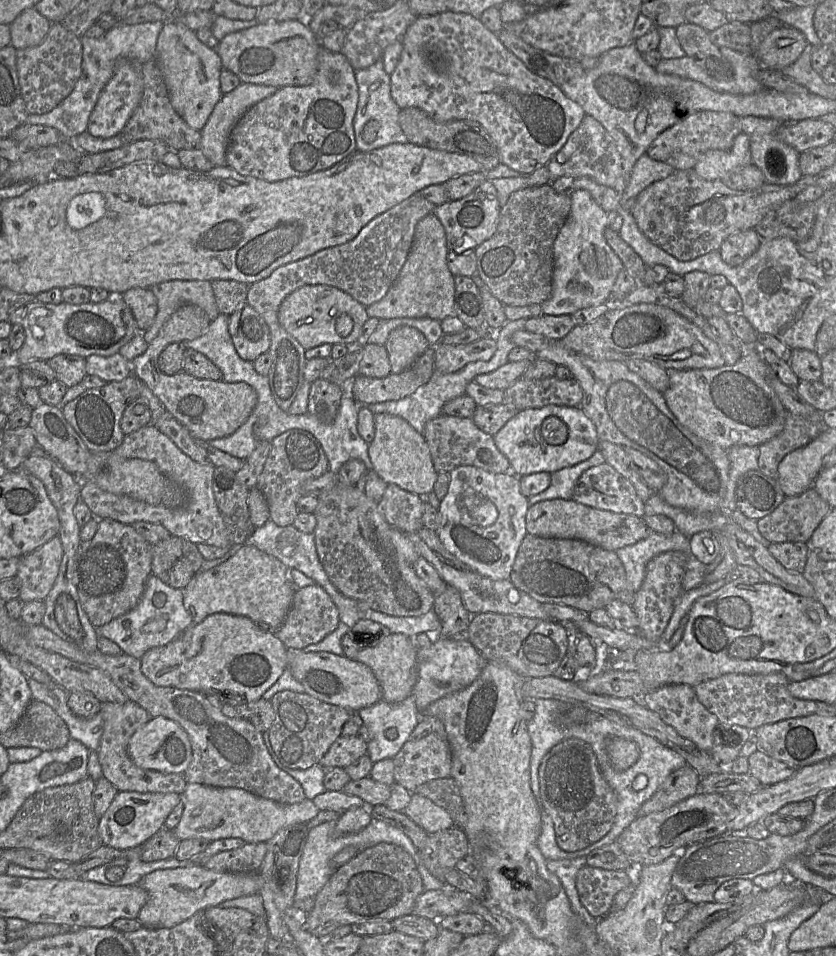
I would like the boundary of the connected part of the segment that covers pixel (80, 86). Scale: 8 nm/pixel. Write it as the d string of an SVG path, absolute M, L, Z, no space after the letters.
M148 22L135 25L119 25L106 31L99 38L79 37L82 43L82 72L72 92L53 110L45 114L29 114L25 123L45 125L55 128L62 137L74 144L83 153L99 153L123 146L120 135L109 138L95 137L87 130L88 120L98 97L111 79L119 58L128 58L132 62L144 64L156 59L156 45L164 22Z

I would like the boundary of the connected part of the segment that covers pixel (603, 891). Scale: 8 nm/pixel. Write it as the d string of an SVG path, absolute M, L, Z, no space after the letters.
M588 865L582 867L576 876L579 900L596 920L604 918L611 909L615 895L636 881L637 866L626 871L604 870Z

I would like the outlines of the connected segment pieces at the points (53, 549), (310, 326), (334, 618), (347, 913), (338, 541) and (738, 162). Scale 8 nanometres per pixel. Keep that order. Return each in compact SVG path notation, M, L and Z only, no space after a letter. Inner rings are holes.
M55 536L37 550L19 558L15 578L20 585L20 600L25 603L44 601L57 578L62 555L61 541Z
M303 285L285 297L278 310L280 325L294 337L301 346L308 350L321 344L343 344L350 347L357 345L362 327L368 319L366 307L348 293L329 285ZM347 314L354 322L351 333L341 337L336 332L336 320Z
M318 584L297 588L292 605L276 636L287 649L303 649L309 645L317 644L338 626L339 611L329 594Z
M381 842L360 851L335 871L315 895L315 904L307 914L304 928L325 940L340 926L374 920L392 921L411 914L423 891L421 875L410 854L398 845Z
M338 483L318 496L314 511L316 527L313 532L319 560L330 582L344 596L366 602L370 609L391 616L421 616L432 610L434 593L416 575L411 564L398 555L390 538L391 526L378 511L377 502L368 498L355 486Z
M747 134L737 135L728 150L711 150L706 152L694 166L693 170L703 179L721 180L738 167L752 163L750 140Z

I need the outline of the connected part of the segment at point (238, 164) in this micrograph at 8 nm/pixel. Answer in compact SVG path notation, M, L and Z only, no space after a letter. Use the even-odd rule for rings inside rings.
M320 45L317 72L311 84L279 87L273 95L253 105L240 118L230 134L226 166L243 176L252 176L268 182L302 177L334 166L357 151L353 121L358 98L355 70L345 55L328 51Z

